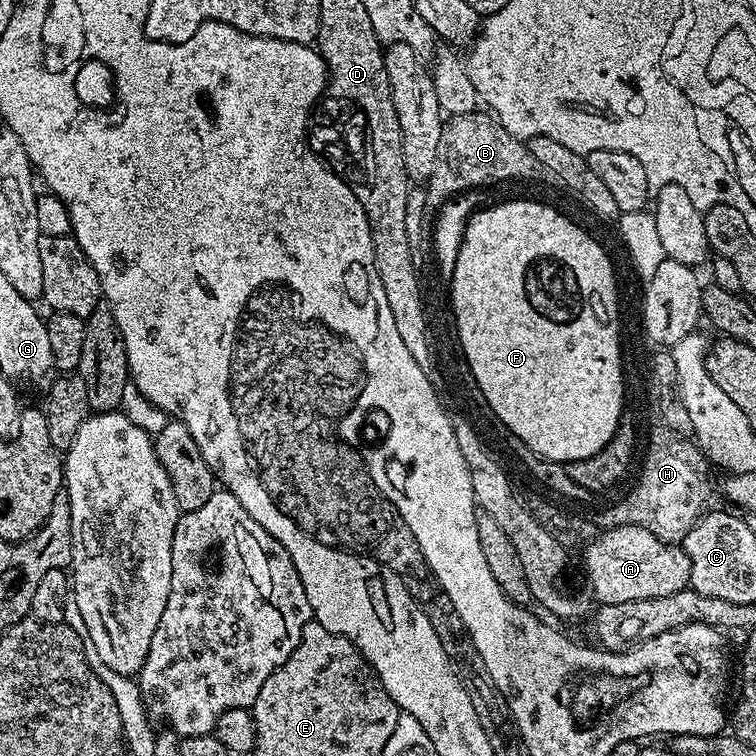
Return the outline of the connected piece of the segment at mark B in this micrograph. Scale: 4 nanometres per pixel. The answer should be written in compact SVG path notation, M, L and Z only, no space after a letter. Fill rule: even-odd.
M488 114L485 120L474 119L454 115L445 119L442 138L438 142L438 158L426 182L429 209L437 210L471 188L507 180L531 181L537 175L536 159L525 141L511 136L495 115Z

